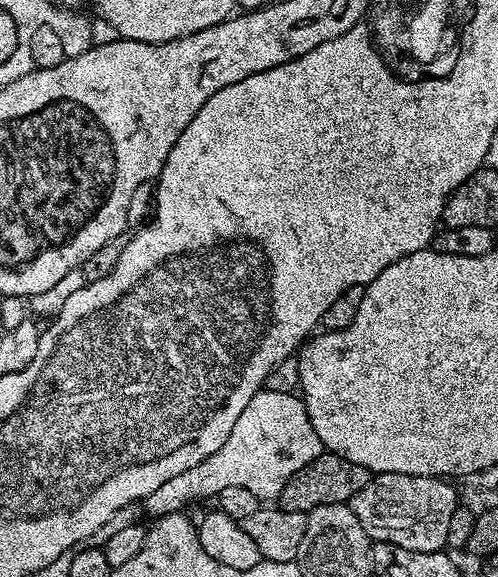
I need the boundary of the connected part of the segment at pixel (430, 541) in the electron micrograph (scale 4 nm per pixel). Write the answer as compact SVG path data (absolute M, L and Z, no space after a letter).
M377 473L370 483L351 499L354 515L373 542L385 541L410 551L438 553L446 546L446 531L458 504L456 489L451 480L422 475Z

